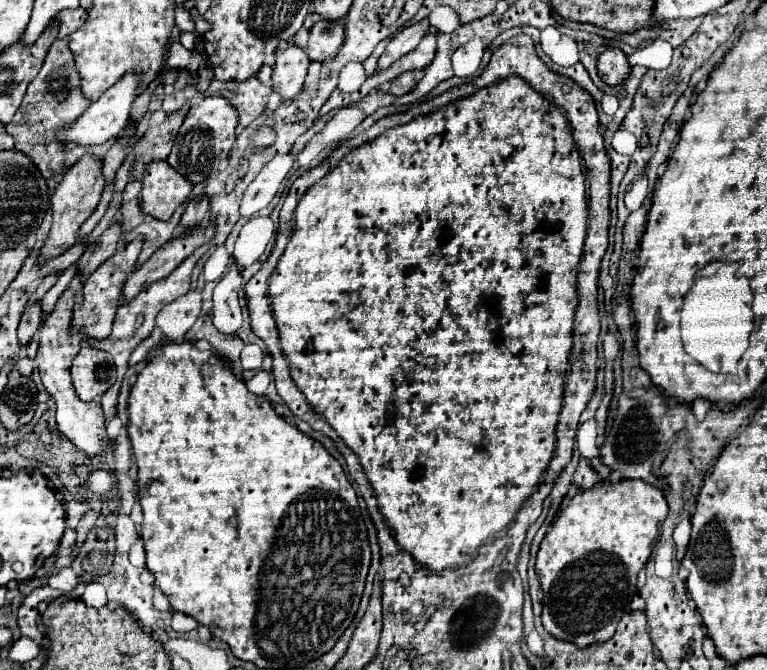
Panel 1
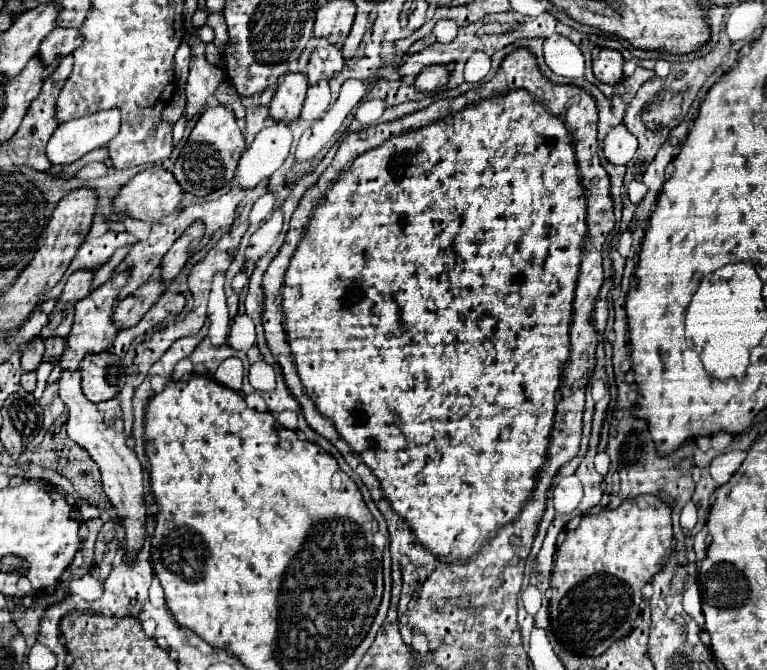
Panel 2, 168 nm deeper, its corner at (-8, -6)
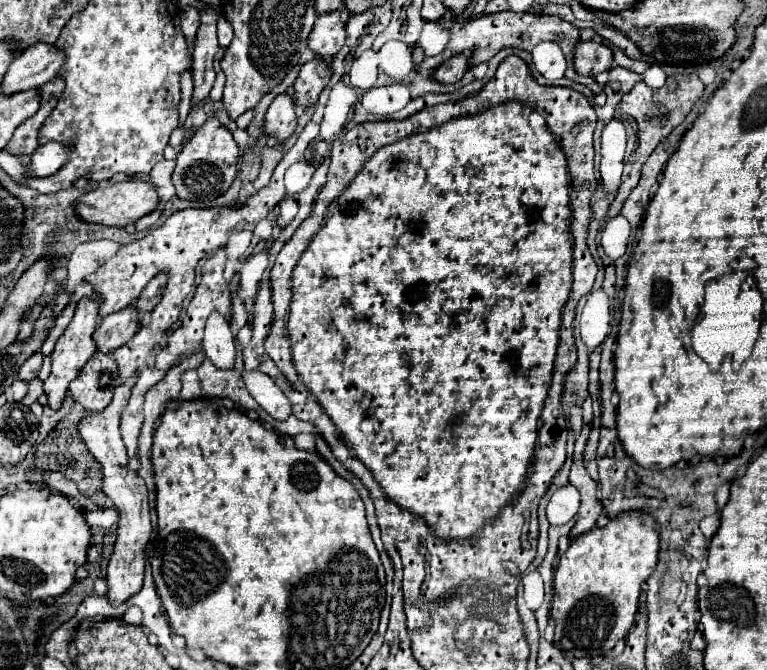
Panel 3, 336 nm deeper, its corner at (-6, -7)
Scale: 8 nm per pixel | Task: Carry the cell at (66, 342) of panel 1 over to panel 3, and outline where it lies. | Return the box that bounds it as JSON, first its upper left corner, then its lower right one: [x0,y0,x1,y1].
[76,381,152,605]

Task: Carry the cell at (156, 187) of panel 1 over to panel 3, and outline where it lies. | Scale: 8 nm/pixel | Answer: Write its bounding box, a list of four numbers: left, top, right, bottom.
[76,179,158,227]

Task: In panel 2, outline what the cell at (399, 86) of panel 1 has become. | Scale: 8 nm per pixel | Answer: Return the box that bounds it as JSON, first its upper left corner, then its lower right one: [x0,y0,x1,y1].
[414,66,450,92]

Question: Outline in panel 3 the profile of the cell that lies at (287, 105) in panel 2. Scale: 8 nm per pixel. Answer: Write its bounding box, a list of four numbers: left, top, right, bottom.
[264,93,296,143]

